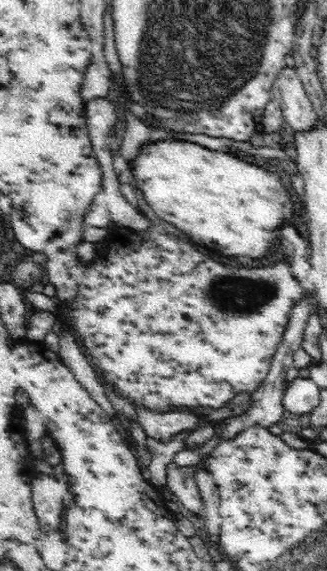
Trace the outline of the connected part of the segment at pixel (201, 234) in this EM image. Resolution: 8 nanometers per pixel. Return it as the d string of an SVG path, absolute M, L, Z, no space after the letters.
M151 141L149 145L142 145L138 154L134 157L134 160L130 163L130 170L133 177L135 177L135 185L137 190L141 191L143 197L147 199L147 203L151 206L151 209L162 219L170 223L171 225L179 228L181 231L187 233L193 242L205 245L205 247L216 250L216 253L221 253L223 250L228 256L237 256L248 262L260 262L262 256L268 256L270 251L279 247L279 238L281 237L281 228L284 225L295 225L293 221L296 210L293 207L293 201L289 192L284 187L283 183L279 179L279 176L275 173L269 173L265 171L260 165L255 165L253 160L243 158L242 156L235 154L234 152L221 153L221 151L215 151L205 148L197 143L189 141Z

